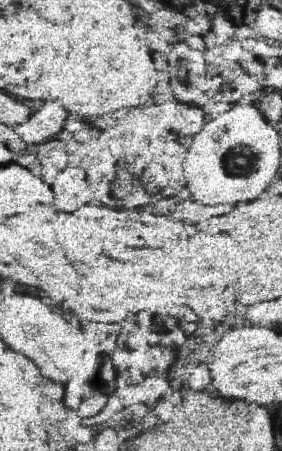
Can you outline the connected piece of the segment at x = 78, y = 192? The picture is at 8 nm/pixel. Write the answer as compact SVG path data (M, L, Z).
M64 167L54 183L52 183L52 191L54 191L54 209L56 211L64 211L64 213L72 213L78 207L90 203L90 195L86 189L86 173L74 167Z

